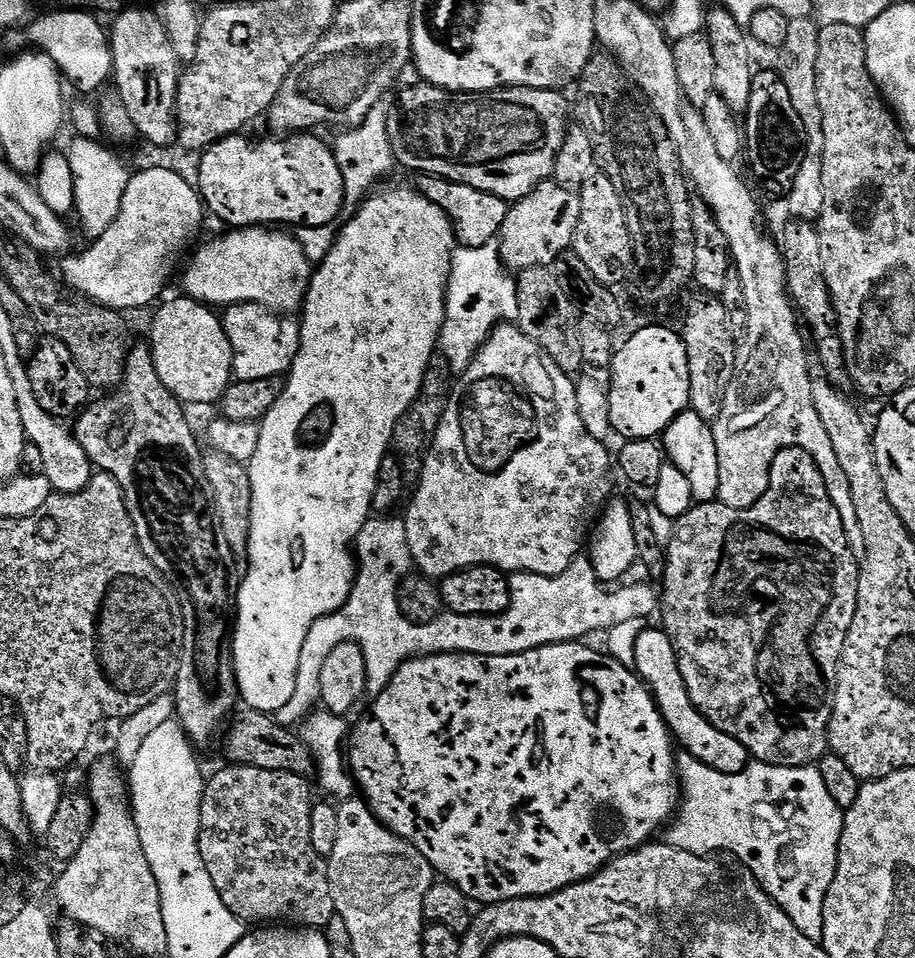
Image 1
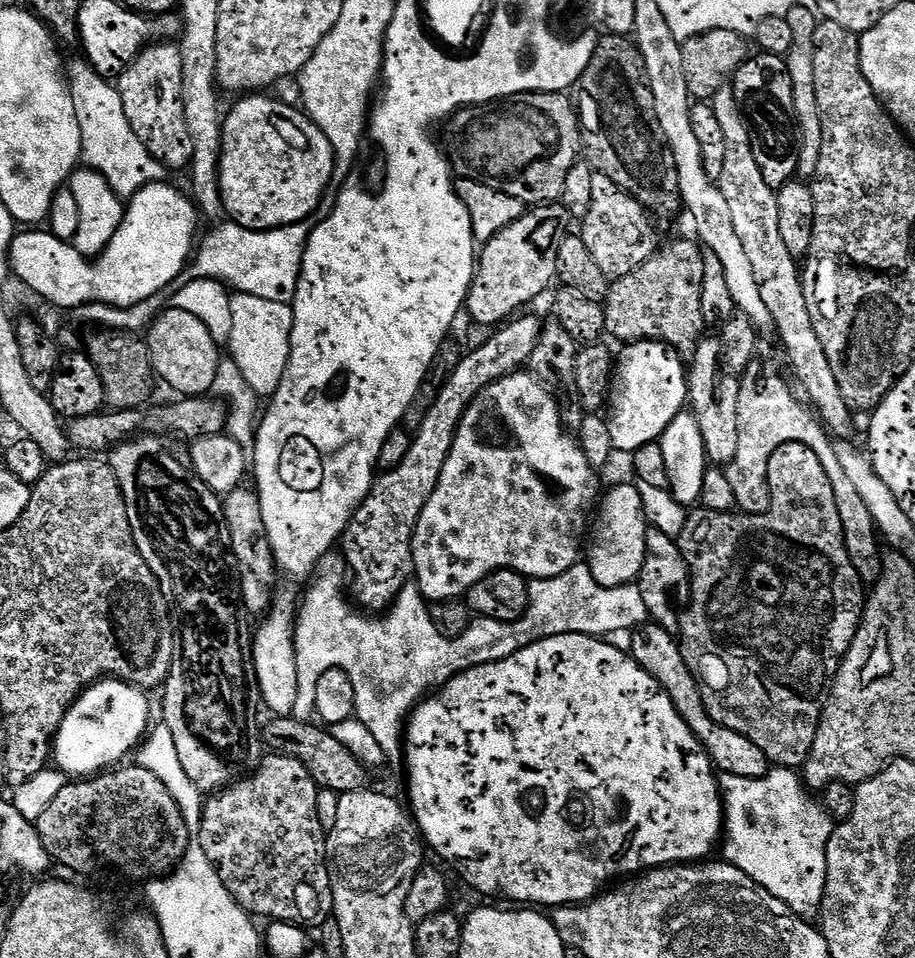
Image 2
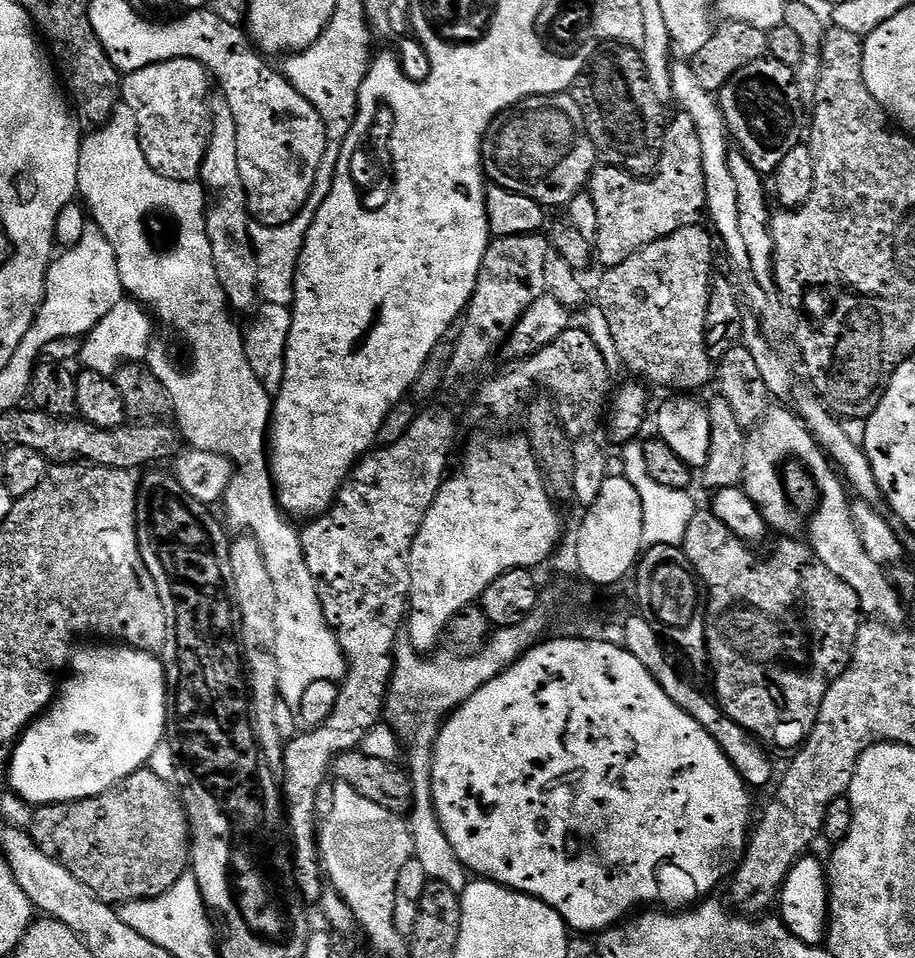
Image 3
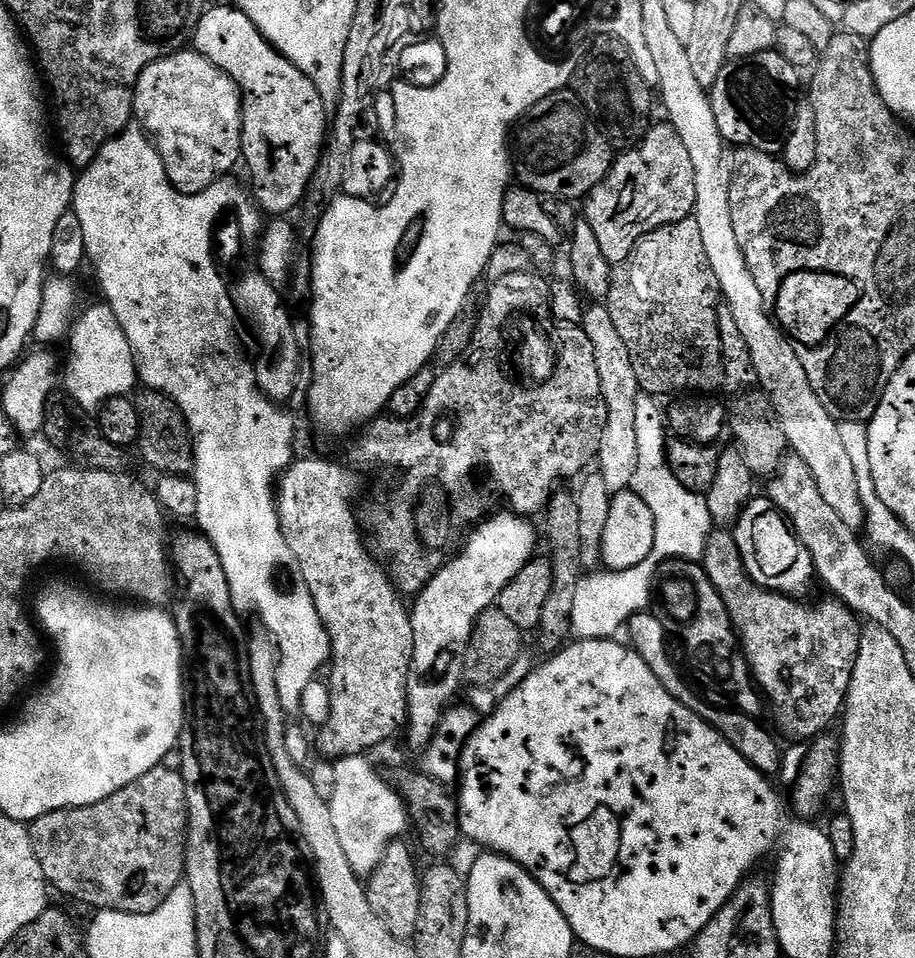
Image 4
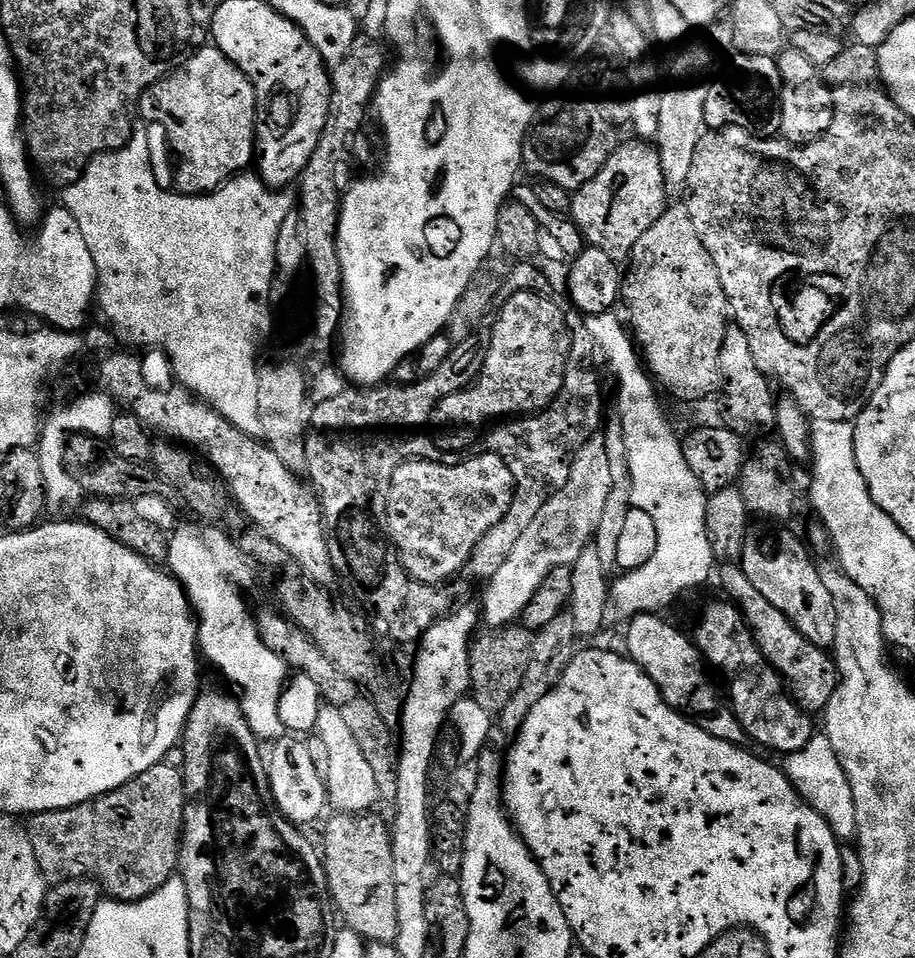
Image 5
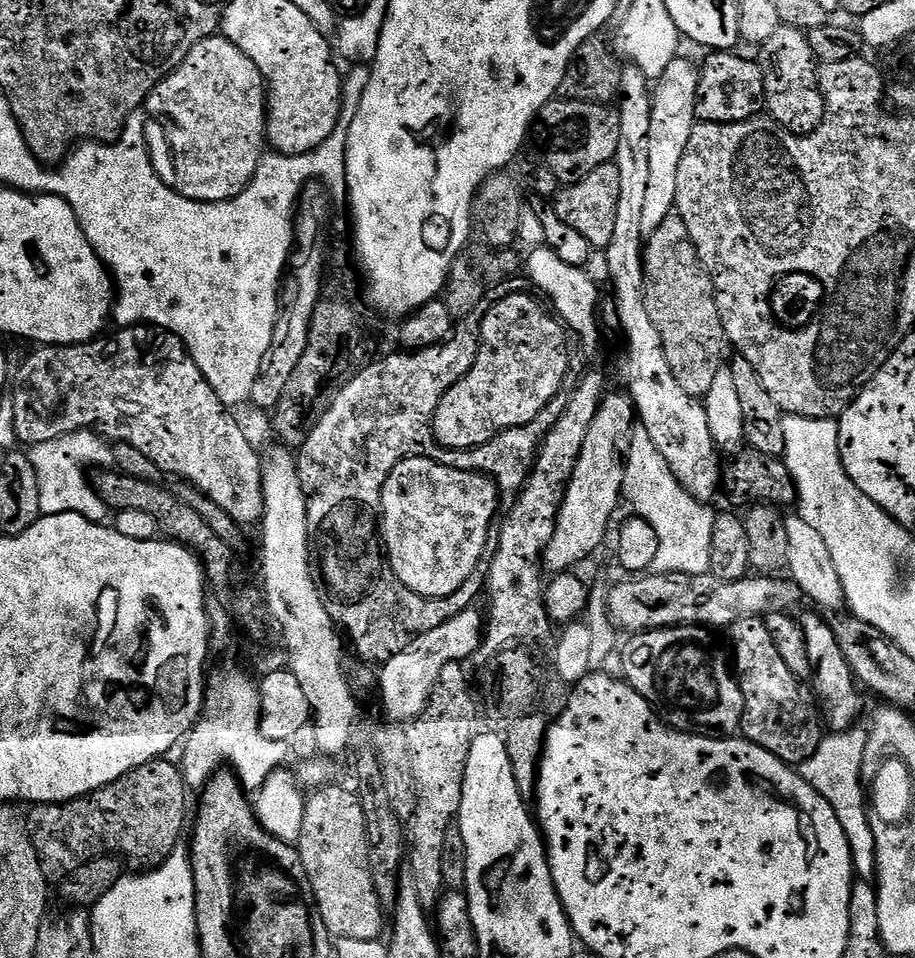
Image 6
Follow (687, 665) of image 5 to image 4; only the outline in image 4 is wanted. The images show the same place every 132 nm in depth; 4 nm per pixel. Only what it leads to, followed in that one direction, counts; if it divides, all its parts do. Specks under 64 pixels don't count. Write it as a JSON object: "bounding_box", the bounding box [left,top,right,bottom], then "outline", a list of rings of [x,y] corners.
{"bounding_box":[626,610,782,778],"outline":[[[648,610],[639,612],[637,616],[633,616],[632,619],[628,621],[626,628],[630,634],[633,635],[632,648],[634,651],[643,658],[646,662],[646,666],[650,666],[650,670],[654,670],[658,682],[662,682],[662,686],[666,686],[666,690],[679,704],[689,708],[694,715],[705,720],[717,734],[724,736],[726,742],[730,742],[730,746],[734,746],[734,750],[738,750],[738,754],[742,754],[742,758],[746,758],[752,763],[754,770],[758,770],[762,775],[769,778],[775,777],[777,773],[779,773],[780,761],[782,759],[782,744],[779,744],[781,741],[777,739],[771,731],[768,733],[767,730],[759,724],[761,722],[759,719],[744,716],[735,710],[719,712],[718,709],[711,708],[702,697],[695,696],[695,694],[688,689],[687,682],[680,677],[679,670],[672,665],[672,660],[668,657],[670,644],[666,639],[664,623],[660,621],[659,616]]]}

